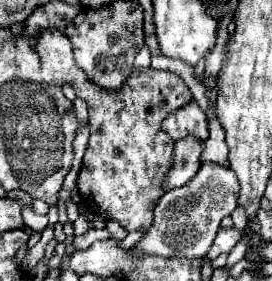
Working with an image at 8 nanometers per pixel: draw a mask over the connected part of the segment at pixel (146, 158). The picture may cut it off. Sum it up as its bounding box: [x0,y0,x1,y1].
[34,29,192,231]

